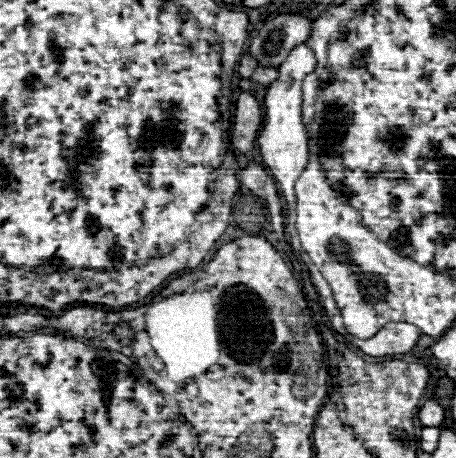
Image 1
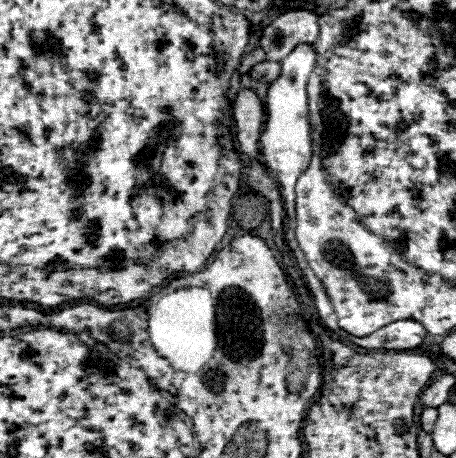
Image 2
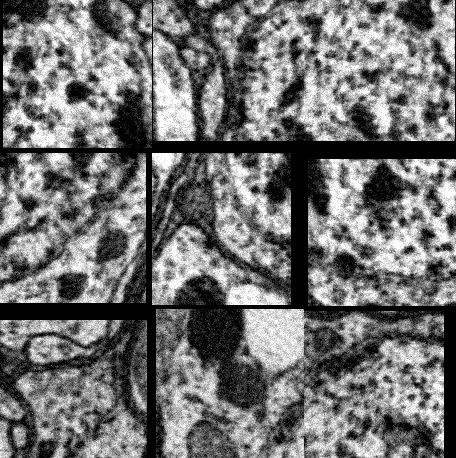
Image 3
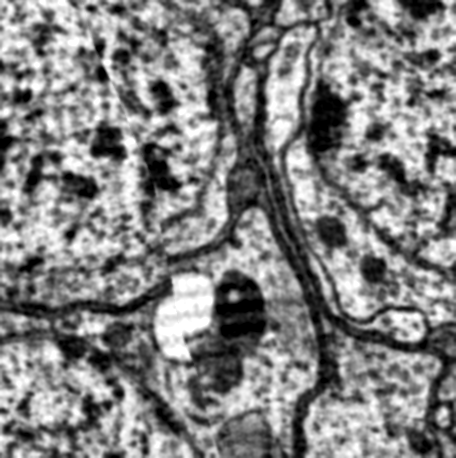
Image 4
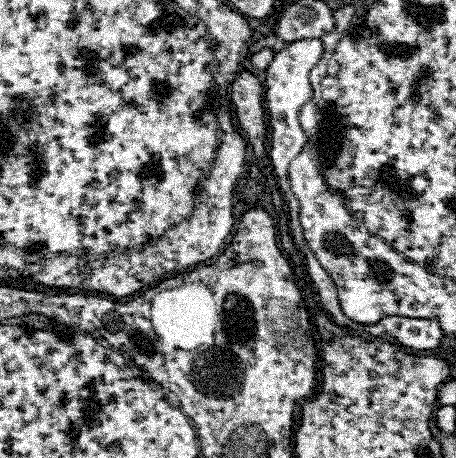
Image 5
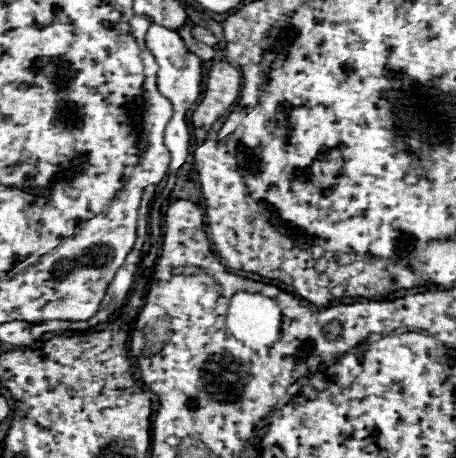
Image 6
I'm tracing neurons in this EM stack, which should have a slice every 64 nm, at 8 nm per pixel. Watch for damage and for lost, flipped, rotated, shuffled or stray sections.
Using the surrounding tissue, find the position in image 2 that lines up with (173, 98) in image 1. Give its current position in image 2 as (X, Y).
(172, 99)

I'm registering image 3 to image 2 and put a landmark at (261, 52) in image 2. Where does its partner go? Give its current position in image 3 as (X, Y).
(197, 44)

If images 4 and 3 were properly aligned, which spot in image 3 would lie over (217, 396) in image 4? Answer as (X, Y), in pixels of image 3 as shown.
(238, 413)

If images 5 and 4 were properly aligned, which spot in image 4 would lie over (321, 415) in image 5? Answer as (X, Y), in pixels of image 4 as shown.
(322, 405)

